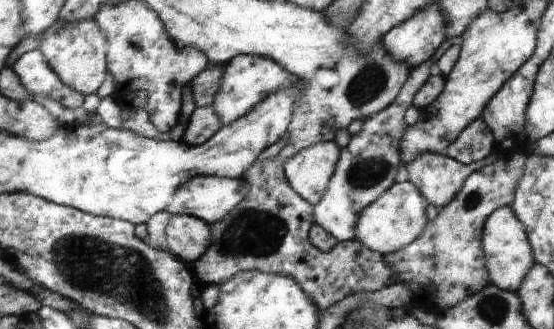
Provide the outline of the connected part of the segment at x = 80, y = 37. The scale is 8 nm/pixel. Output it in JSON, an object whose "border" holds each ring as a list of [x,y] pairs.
{"border":[[[61,19],[43,35],[39,49],[51,67],[68,86],[85,95],[98,93],[108,77],[108,36],[97,19],[65,21]]]}

